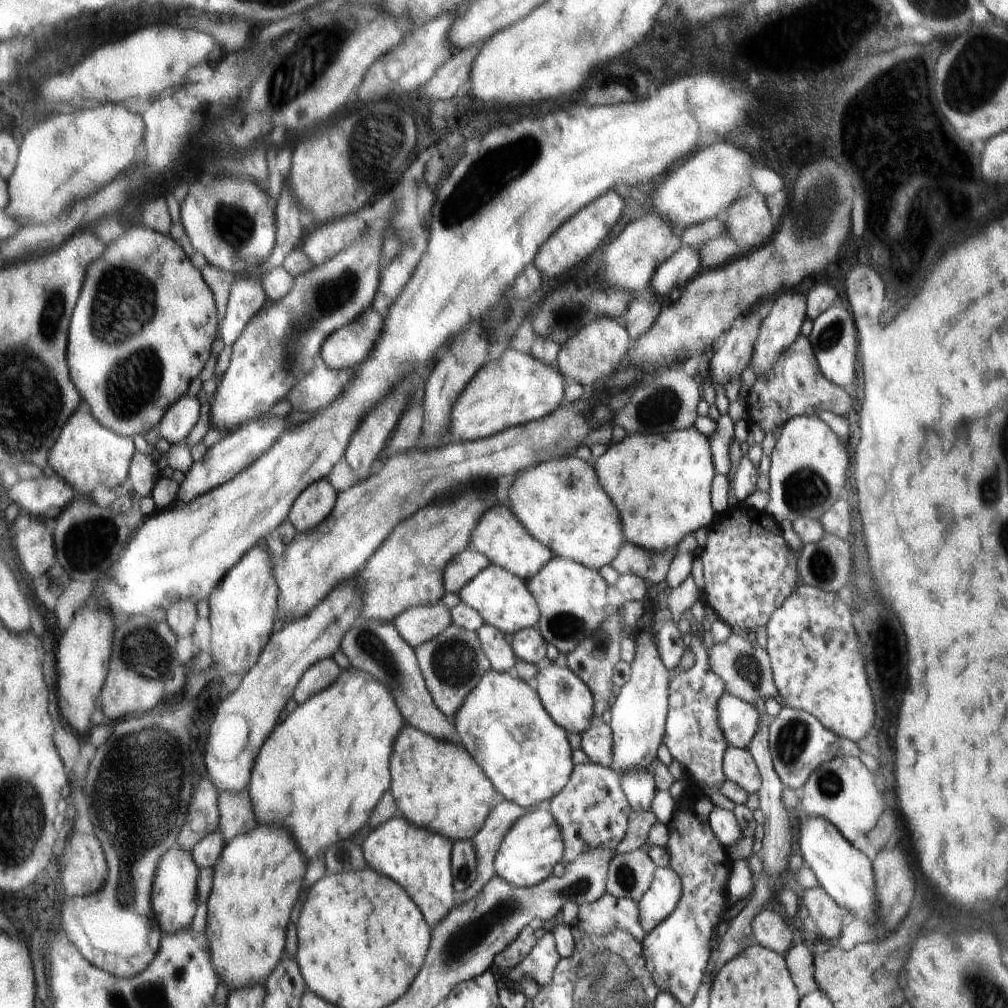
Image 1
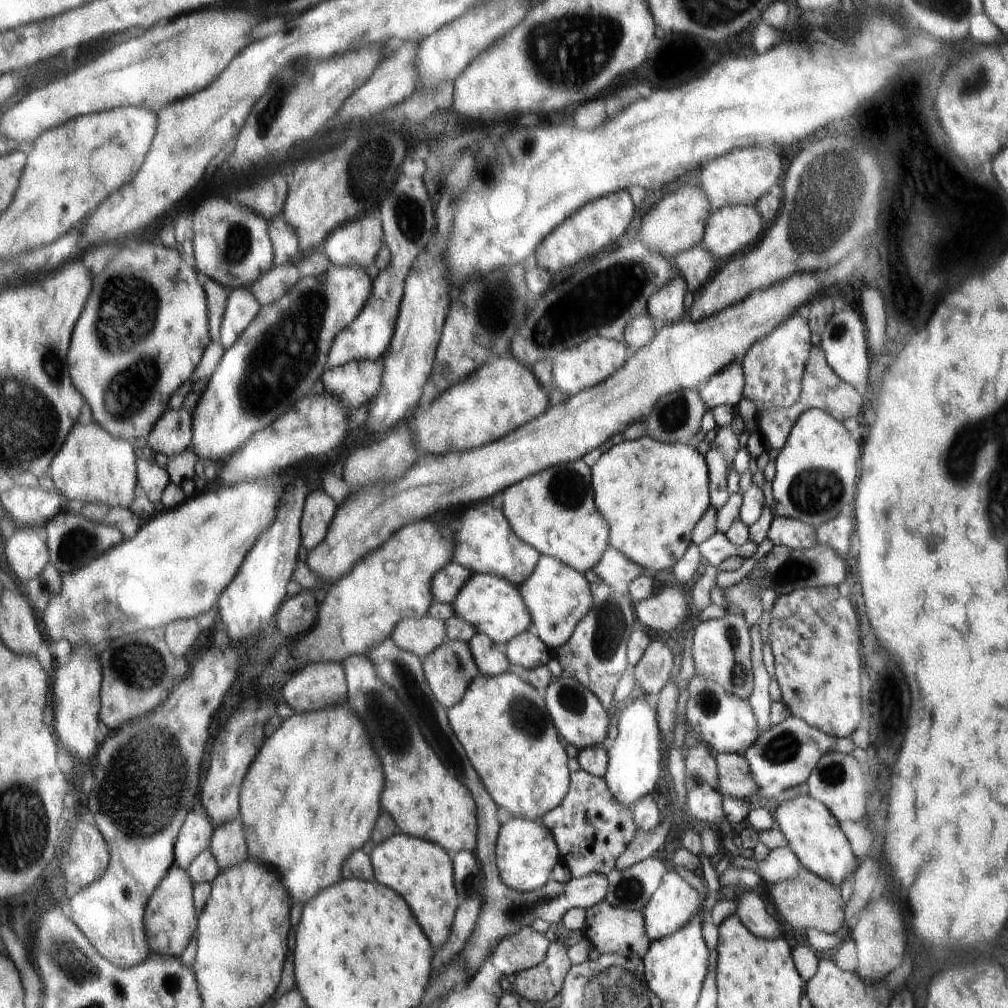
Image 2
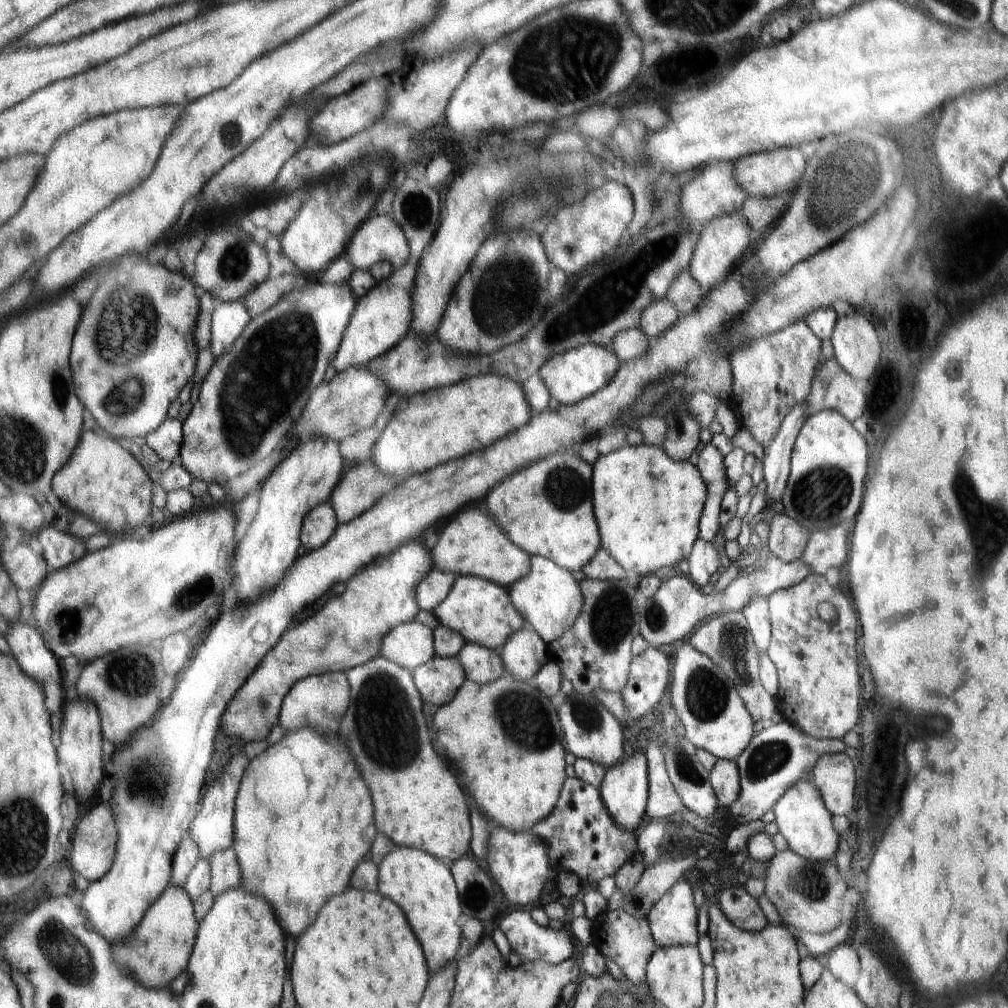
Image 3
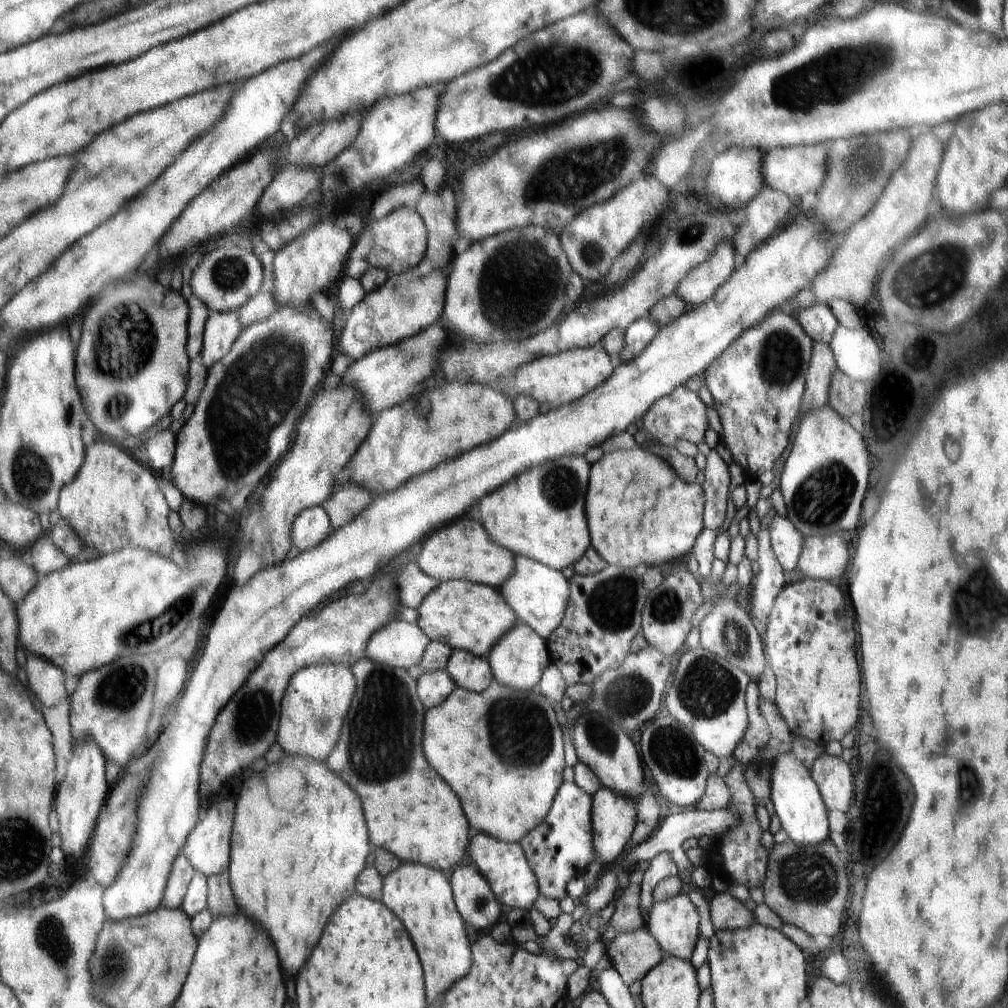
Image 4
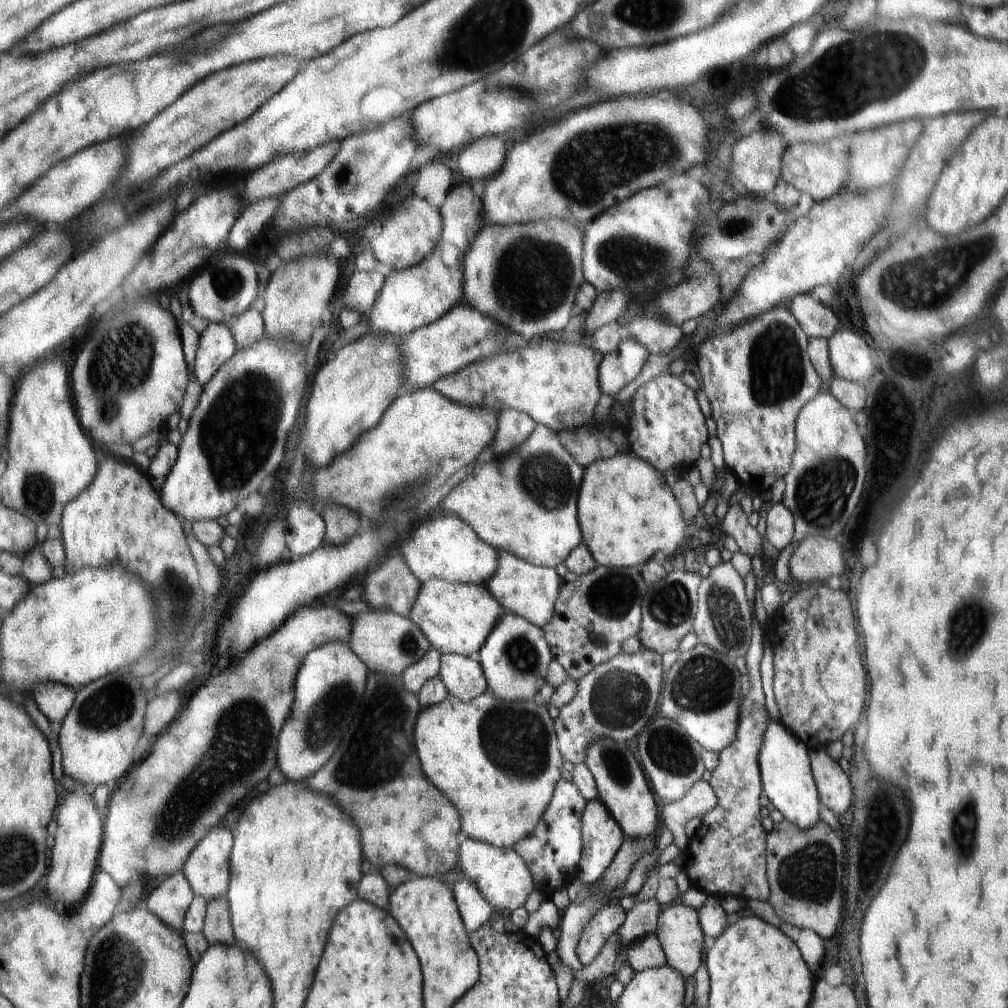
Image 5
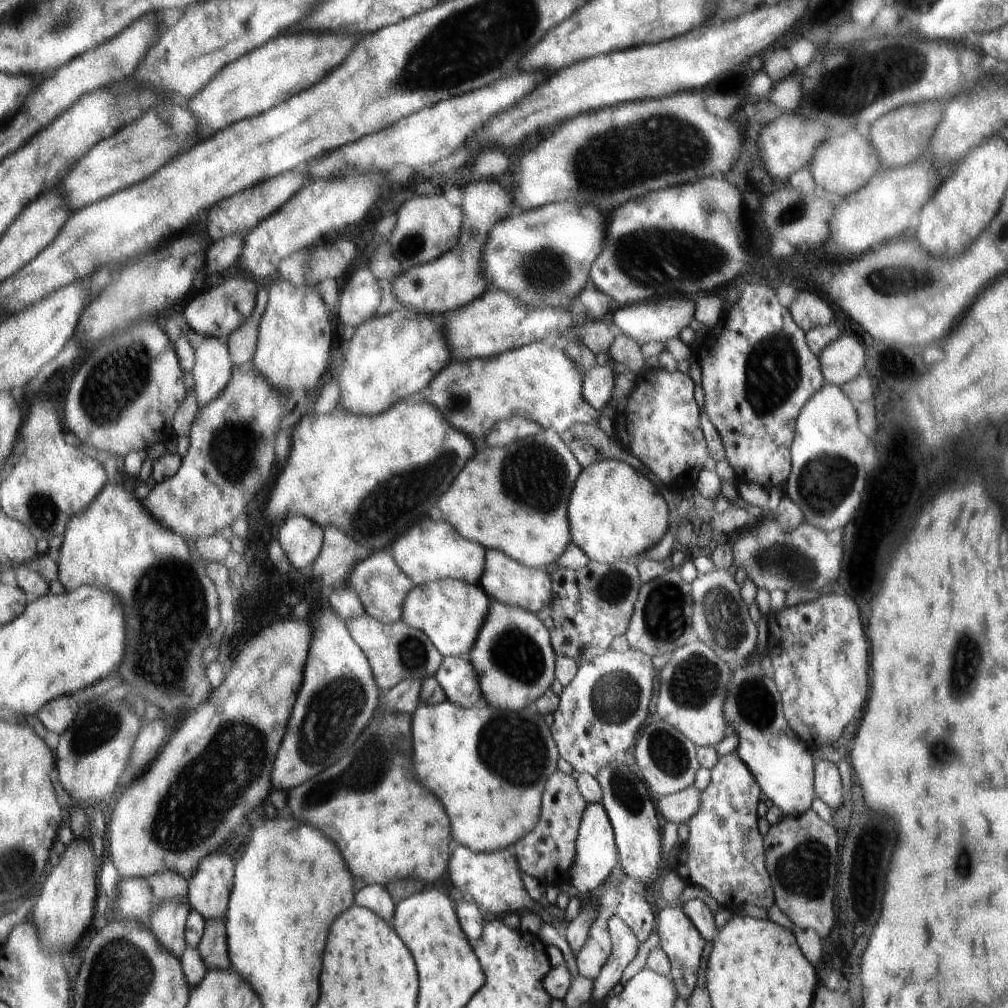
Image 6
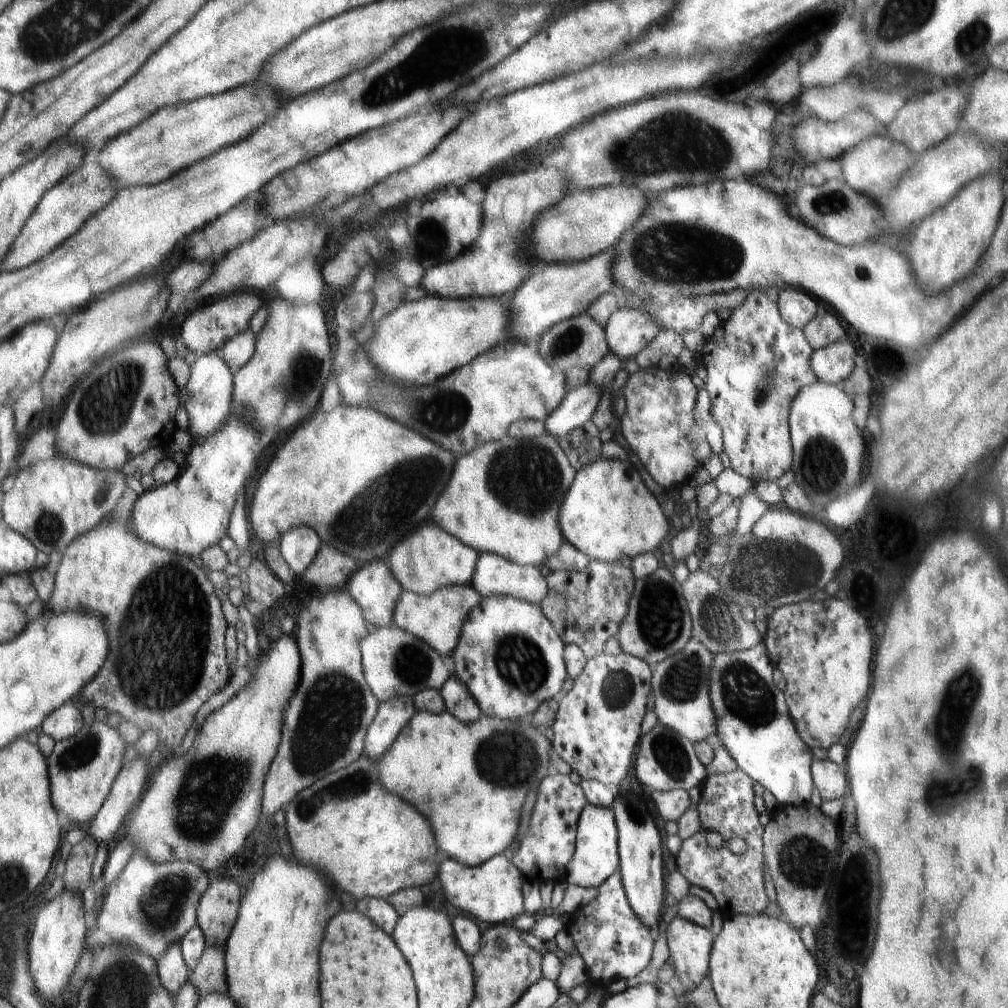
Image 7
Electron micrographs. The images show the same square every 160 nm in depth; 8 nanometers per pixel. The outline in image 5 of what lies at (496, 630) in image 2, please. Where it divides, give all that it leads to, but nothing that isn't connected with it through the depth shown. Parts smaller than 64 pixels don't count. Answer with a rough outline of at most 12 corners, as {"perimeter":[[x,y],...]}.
{"perimeter":[[421,584],[409,617],[440,654],[482,648],[504,610],[485,585]]}

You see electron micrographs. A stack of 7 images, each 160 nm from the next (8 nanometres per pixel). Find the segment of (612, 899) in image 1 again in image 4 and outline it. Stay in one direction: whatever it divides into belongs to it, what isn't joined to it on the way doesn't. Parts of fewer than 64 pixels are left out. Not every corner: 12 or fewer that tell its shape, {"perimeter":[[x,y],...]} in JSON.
{"perimeter":[[646,926],[605,953],[628,988],[662,960]]}

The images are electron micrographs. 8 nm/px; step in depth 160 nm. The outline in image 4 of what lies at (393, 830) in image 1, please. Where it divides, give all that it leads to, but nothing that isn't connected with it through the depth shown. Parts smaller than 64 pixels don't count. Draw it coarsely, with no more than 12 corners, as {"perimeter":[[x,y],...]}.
{"perimeter":[[402,866],[382,902],[410,926],[430,1004],[472,966],[440,870]]}

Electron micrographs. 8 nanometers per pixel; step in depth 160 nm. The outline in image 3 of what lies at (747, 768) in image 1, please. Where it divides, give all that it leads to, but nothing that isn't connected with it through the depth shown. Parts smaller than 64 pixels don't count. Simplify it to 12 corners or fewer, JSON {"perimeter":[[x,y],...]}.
{"perimeter":[[717,759],[710,782],[718,806],[729,808],[741,794],[737,762]]}

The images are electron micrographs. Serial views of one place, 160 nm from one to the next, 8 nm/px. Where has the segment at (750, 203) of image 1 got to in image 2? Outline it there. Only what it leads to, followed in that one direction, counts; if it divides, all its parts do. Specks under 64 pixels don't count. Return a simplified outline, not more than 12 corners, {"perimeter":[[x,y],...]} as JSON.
{"perimeter":[[755,205],[712,210],[700,243],[716,262],[754,244]]}

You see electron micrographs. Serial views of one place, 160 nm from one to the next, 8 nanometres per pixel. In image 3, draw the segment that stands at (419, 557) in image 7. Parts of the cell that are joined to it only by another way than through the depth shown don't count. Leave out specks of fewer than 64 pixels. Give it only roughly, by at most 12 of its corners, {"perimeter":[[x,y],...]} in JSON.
{"perimeter":[[461,510],[432,548],[433,569],[509,590],[532,556],[488,511]]}

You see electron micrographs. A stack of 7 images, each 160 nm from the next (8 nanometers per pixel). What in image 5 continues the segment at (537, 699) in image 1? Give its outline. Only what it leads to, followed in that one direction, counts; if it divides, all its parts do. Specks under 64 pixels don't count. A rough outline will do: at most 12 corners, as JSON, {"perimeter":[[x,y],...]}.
{"perimeter":[[546,703],[421,709],[418,754],[466,837],[536,830],[562,758]]}

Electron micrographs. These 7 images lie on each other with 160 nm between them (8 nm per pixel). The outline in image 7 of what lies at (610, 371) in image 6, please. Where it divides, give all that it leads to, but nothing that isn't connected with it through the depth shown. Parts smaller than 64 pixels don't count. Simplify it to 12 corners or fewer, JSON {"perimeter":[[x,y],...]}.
{"perimeter":[[588,384],[568,392],[543,422],[558,440],[591,420],[602,393]]}

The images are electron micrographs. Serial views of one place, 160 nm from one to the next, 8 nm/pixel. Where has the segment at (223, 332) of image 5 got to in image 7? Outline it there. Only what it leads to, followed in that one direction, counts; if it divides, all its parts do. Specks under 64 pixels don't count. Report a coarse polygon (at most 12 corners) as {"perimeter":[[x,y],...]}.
{"perimeter":[[217,352],[198,354],[185,396],[193,440],[232,414],[234,374]]}

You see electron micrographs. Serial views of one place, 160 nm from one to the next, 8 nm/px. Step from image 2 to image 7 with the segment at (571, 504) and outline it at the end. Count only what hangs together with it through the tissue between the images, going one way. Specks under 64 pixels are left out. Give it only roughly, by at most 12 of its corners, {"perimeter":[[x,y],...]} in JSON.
{"perimeter":[[547,432],[456,458],[434,522],[547,566],[576,474]]}

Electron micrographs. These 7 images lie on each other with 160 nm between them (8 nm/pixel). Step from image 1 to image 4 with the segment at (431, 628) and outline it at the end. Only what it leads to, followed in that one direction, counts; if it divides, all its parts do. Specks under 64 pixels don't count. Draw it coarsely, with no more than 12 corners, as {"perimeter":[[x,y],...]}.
{"perimeter":[[398,618],[373,634],[364,656],[410,672],[430,642]]}

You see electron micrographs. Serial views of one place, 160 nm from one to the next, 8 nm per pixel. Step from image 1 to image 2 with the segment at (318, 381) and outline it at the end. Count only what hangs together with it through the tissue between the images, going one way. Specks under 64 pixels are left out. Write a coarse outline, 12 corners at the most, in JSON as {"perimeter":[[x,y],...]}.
{"perimeter":[[350,361],[325,372],[324,391],[350,410],[382,386],[382,362]]}

